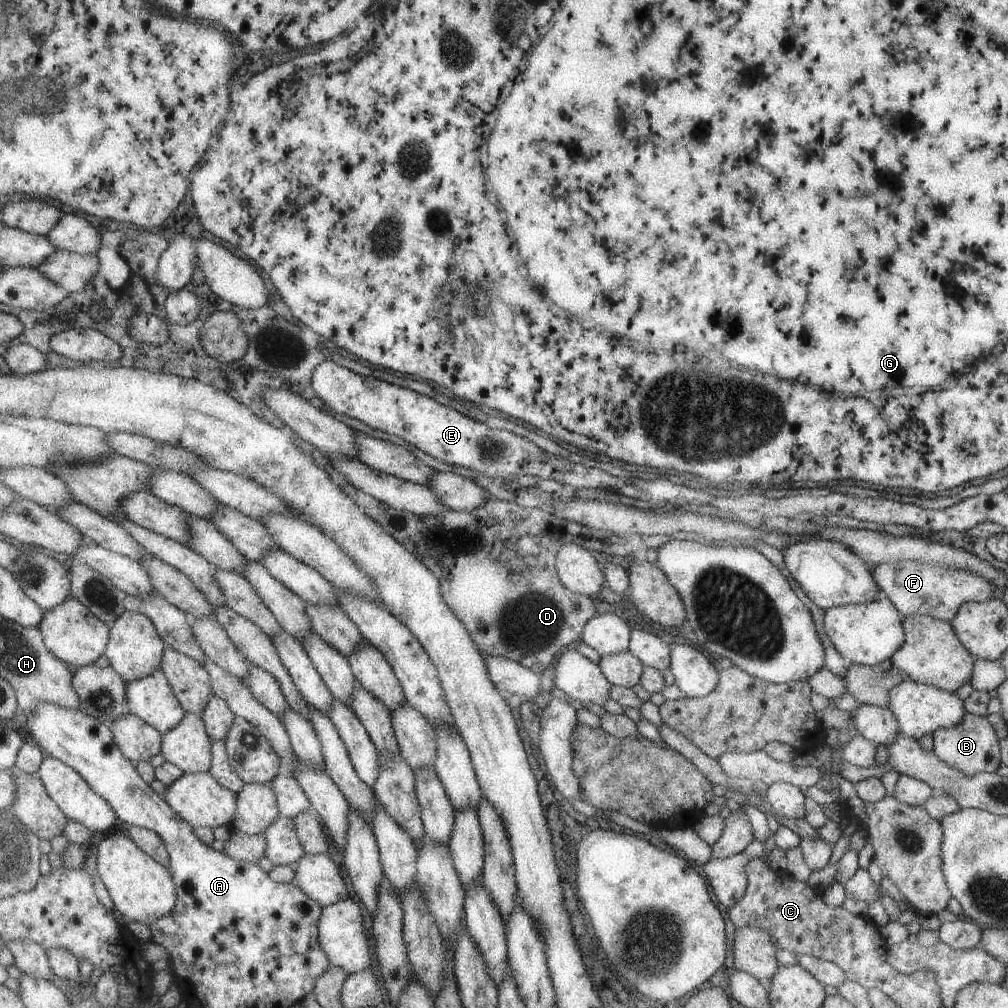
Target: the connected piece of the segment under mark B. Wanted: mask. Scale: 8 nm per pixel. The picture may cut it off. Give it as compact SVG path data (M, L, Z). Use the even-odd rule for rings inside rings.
M964 710L959 724L949 728L937 728L932 732L931 740L935 756L949 768L959 770L963 776L973 776L977 772L994 773L1000 764L998 738L986 716L975 716Z

